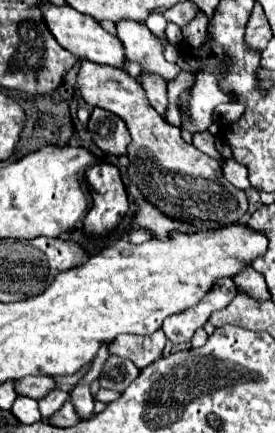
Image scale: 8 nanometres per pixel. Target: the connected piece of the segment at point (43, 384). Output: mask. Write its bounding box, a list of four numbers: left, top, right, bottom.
[16,376,54,398]

